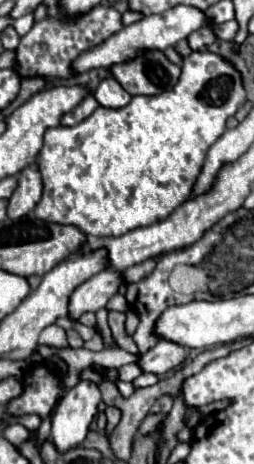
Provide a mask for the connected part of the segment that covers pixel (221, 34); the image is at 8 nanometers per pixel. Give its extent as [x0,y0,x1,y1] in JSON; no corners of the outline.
[214,20,238,40]

